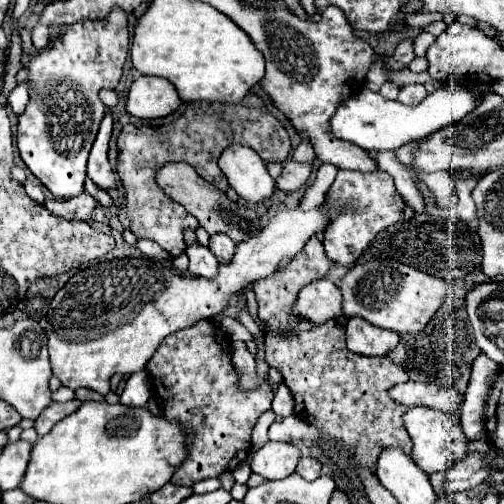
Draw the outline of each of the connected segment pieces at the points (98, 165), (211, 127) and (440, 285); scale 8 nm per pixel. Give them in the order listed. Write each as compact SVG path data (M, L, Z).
M106 113L88 159L88 177L102 189L116 189L114 173L108 163L108 141L112 133L112 113Z
M246 95L238 105L212 105L190 103L186 111L172 123L142 131L138 125L126 125L118 135L118 175L126 189L126 199L120 209L120 221L138 239L150 239L166 249L172 257L186 251L184 231L196 230L198 221L185 208L174 203L154 181L154 171L168 161L190 163L200 177L210 181L222 193L226 193L226 177L218 169L218 157L228 145L248 145L256 149L260 159L268 163L282 163L290 153L290 139L280 121L266 109L258 95Z
M376 257L356 263L340 279L338 287L342 293L342 315L346 319L360 317L380 329L390 329L400 335L422 331L432 315L450 297L450 285L444 279L432 277L394 259Z

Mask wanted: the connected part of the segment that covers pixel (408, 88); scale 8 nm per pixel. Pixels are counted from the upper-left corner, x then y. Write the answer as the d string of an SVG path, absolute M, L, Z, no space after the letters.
M410 83L410 85L404 85L404 87L400 89L398 101L400 101L400 103L416 103L416 101L424 99L426 93L428 93L428 91L424 89L424 85L420 85L420 83Z

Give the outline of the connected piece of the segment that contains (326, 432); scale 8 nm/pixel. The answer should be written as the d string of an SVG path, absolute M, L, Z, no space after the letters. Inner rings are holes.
M312 237L306 249L302 249L300 257L292 259L286 269L276 271L272 277L254 281L252 289L258 301L258 319L266 327L266 363L282 373L284 383L288 385L296 401L296 417L302 417L306 423L318 429L320 441L316 441L316 445L366 497L364 483L356 469L364 467L376 473L378 457L388 447L398 447L408 457L412 457L412 441L402 425L402 415L406 407L388 397L388 389L400 381L408 381L408 375L404 373L404 369L388 361L388 357L372 359L348 351L344 327L338 321L316 325L312 321L304 321L304 317L294 315L292 309L300 289L314 279L326 277L330 267L332 261L326 257L320 239ZM330 441L336 441L342 447L350 449L352 455L348 457L340 451L330 449Z

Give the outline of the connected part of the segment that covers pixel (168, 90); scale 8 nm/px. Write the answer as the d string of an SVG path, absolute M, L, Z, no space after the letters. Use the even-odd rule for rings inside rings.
M142 75L132 83L126 99L126 111L140 119L166 117L178 109L178 105L180 97L174 85L168 83L168 79L148 75Z

